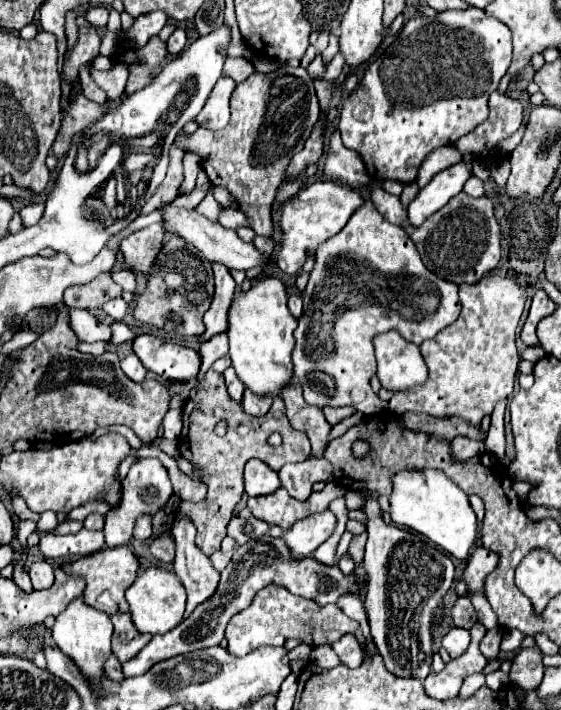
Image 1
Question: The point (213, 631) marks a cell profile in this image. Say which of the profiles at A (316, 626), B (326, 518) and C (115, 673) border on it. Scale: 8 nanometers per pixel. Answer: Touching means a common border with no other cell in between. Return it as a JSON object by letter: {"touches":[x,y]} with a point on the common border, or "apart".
{"A":{"touches":[286,589]},"B":{"touches":[289,553]},"C":{"touches":[122,670]}}

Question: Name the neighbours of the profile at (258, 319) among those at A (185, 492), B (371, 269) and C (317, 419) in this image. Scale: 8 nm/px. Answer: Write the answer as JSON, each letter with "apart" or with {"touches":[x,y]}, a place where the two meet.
{"A":"apart","B":{"touches":[292,349]},"C":{"touches":[285,385]}}

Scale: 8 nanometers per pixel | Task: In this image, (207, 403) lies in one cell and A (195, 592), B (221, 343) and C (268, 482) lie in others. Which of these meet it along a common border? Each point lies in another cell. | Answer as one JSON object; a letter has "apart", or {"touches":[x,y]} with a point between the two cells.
{"A":{"touches":[195,534]},"B":{"touches":[202,378]},"C":{"touches":[261,462]}}

